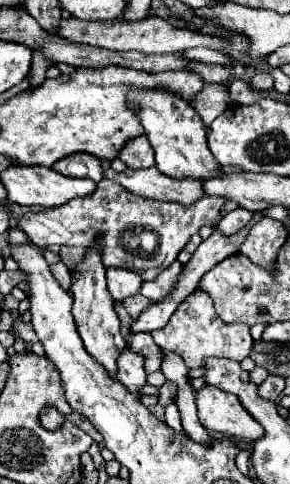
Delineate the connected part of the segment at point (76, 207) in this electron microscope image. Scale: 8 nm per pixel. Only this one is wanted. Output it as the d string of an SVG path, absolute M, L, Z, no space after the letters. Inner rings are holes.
M105 177L97 183L91 197L75 197L67 205L45 213L27 213L19 221L19 229L41 249L53 243L71 245L71 239L95 239L95 235L101 233L105 267L127 269L137 273L143 281L155 281L155 277L177 259L191 235L195 235L203 225L215 225L223 203L225 199L209 195L191 207L135 197L135 193Z

